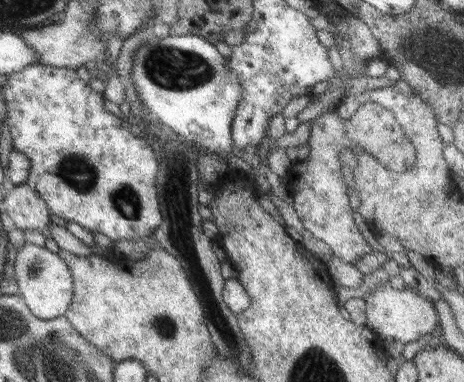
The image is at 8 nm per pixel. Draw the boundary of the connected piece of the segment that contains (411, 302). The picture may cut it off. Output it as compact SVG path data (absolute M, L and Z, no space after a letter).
M389 284L376 289L374 293L370 293L368 298L364 298L366 308L365 332L370 336L375 335L378 339L400 340L403 344L414 342L420 336L425 336L428 331L432 331L438 327L438 317L436 312L432 312L428 304L424 304L422 300L416 300L416 294L405 288L403 291L392 288Z

